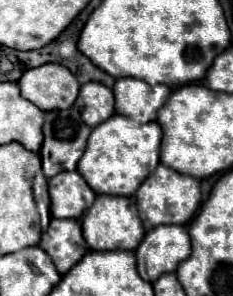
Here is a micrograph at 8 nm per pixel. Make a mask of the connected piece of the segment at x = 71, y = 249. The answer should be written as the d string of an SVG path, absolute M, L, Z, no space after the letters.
M51 219L39 247L53 259L61 275L65 275L89 251L81 235L81 225L75 219Z

